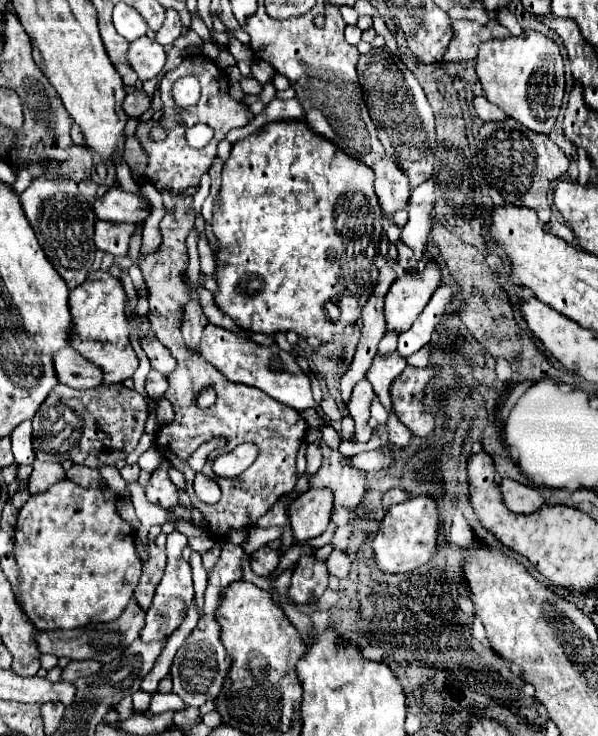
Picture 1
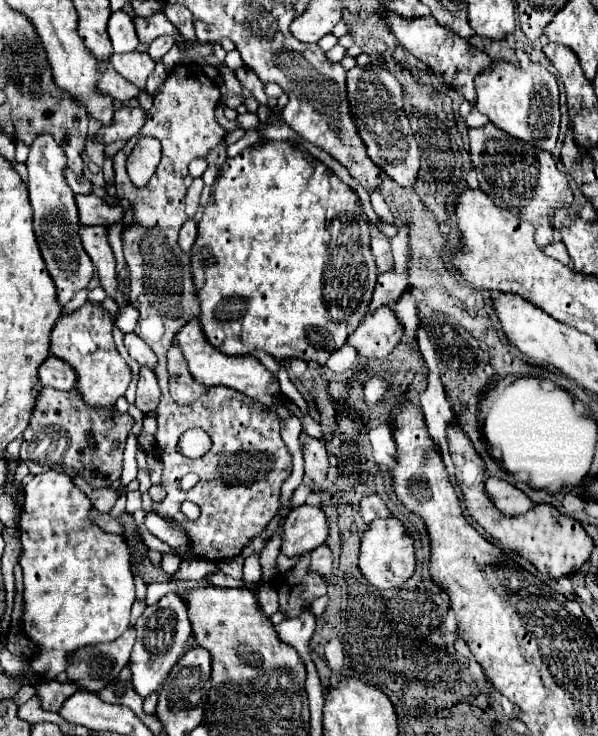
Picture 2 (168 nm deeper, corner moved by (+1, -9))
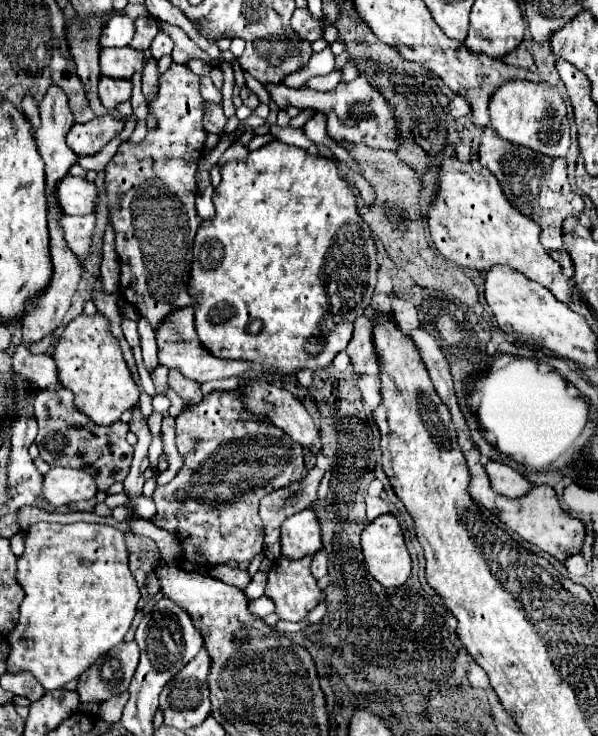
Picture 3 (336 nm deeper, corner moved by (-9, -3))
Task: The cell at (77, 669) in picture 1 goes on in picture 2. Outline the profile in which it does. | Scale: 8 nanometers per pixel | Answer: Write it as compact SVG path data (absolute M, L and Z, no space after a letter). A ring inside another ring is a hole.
M46 680L46 682L36 682L34 686L38 696L42 698L42 708L52 712L58 712L62 702L78 690L78 686L70 684L70 680L64 684L60 684L58 680Z

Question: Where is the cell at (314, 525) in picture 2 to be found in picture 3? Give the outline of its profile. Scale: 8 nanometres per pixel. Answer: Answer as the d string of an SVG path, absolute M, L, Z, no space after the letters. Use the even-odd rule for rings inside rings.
M308 508L290 516L282 524L282 556L290 560L300 560L304 556L314 556L320 548L320 524L316 514Z

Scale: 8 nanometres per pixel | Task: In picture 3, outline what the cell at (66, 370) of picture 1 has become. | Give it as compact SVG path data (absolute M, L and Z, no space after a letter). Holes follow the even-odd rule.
M16 344L12 354L12 368L24 380L36 382L38 388L50 388L58 384L54 360L44 354L32 354L24 344Z

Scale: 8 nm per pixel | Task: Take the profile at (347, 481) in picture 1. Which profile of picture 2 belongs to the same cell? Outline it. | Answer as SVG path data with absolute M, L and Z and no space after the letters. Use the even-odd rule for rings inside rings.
M306 432L300 434L300 444L304 452L304 466L306 466L306 476L320 488L324 484L326 472L328 472L328 454L326 448L320 440L310 438Z

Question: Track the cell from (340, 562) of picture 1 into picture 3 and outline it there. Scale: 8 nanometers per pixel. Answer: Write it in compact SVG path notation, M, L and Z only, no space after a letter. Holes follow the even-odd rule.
M280 558L268 572L266 596L276 604L276 614L282 620L300 622L318 604L322 590L310 574L312 558L302 560Z

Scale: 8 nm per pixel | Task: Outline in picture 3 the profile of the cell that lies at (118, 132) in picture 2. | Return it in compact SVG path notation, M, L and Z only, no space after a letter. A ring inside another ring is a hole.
M108 114L104 118L94 118L84 124L74 124L66 134L66 144L78 156L92 156L100 148L104 148L122 128L124 122Z

